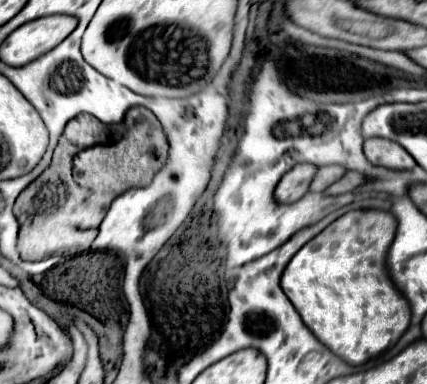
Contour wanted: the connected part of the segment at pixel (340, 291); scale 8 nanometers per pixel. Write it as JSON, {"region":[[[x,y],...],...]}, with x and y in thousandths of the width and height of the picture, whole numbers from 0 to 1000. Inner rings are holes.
{"region":[[[827,547],[789,568],[770,583],[752,609],[724,625],[672,688],[658,719],[658,750],[667,771],[681,781],[691,807],[700,813],[714,849],[756,891],[780,922],[803,932],[827,953],[845,953],[859,938],[888,927],[897,911],[930,896],[944,865],[958,854],[963,807],[953,781],[925,760],[916,729],[906,729],[906,708],[897,698],[897,677],[906,646],[916,635],[916,615],[925,615],[925,568],[897,547]]]}

